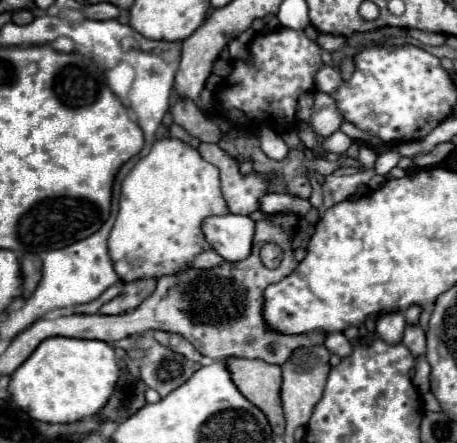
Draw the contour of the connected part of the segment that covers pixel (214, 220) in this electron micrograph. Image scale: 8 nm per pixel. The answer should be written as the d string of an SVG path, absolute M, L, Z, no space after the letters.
M236 214L208 216L202 222L202 232L216 254L220 254L228 262L238 262L250 254L254 220Z

